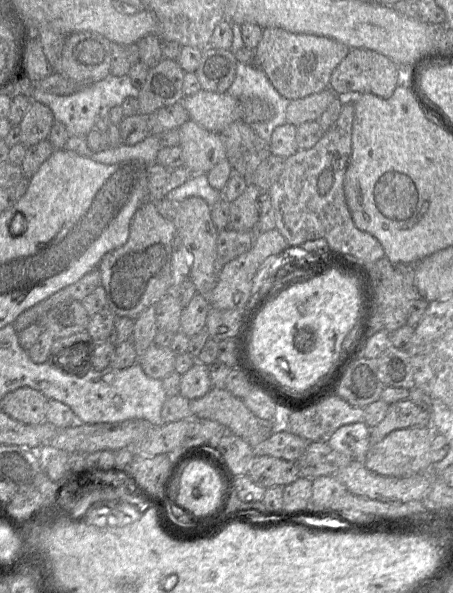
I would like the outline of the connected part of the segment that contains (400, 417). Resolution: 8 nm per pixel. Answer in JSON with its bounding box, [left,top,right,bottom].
[370,399,431,443]

